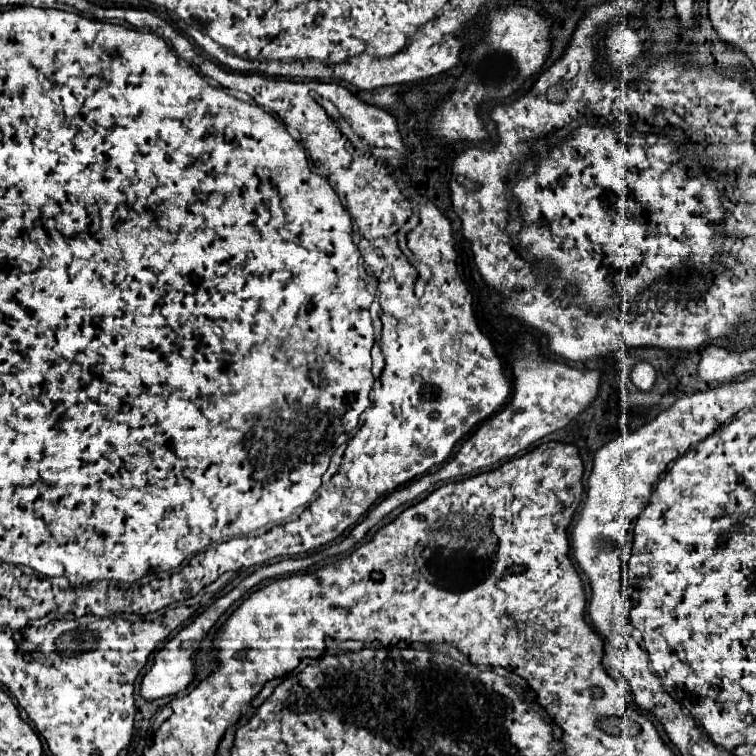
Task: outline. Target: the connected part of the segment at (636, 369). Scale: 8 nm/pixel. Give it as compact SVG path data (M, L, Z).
M636 363L632 367L632 382L638 389L650 391L656 381L656 370L650 363Z

